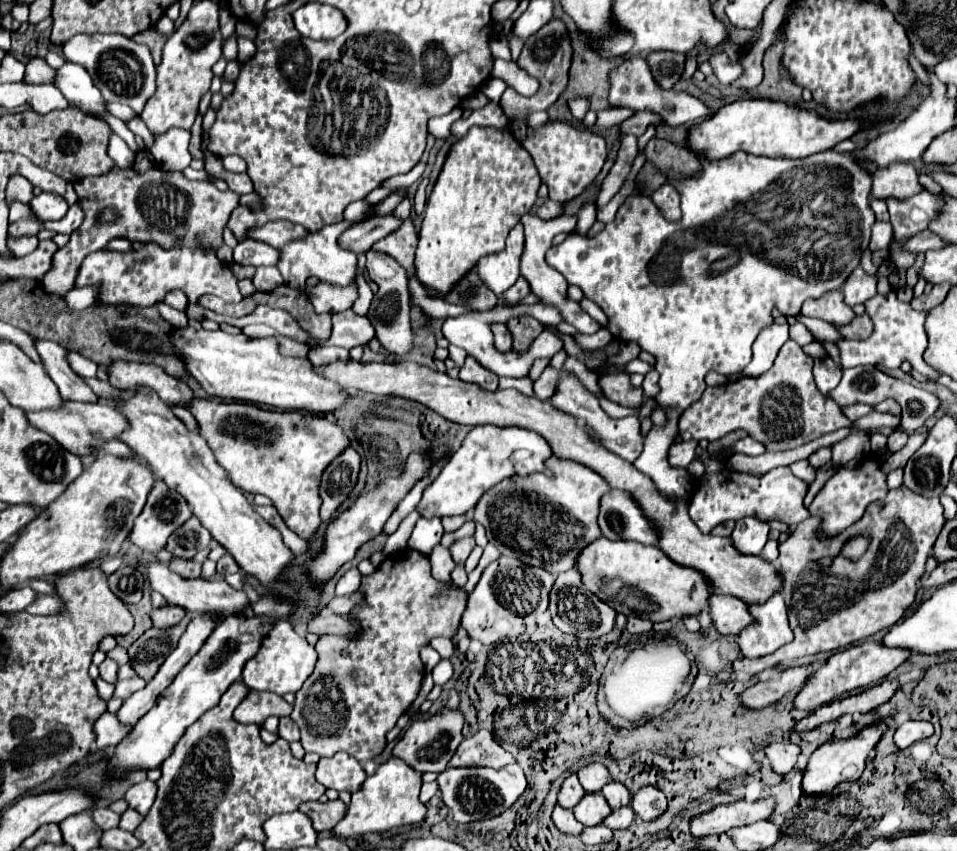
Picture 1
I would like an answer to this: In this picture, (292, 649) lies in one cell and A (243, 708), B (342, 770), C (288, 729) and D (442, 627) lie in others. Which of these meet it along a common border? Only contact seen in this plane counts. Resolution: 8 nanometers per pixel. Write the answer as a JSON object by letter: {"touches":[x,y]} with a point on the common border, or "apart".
{"A":{"touches":[268,691]},"B":"apart","C":"apart","D":{"touches":[312,671]}}

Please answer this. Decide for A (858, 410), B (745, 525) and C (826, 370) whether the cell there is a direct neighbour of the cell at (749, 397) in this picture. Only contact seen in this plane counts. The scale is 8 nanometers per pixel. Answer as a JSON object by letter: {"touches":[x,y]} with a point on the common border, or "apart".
{"A":{"touches":[846,415]},"B":"apart","C":{"touches":[815,381]}}

